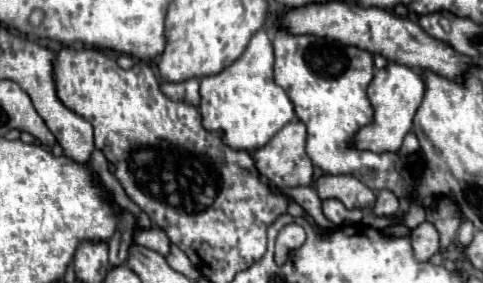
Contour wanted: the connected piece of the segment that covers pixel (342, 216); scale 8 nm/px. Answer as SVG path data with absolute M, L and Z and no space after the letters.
M330 199L330 201L324 201L322 203L322 211L324 211L324 217L330 219L334 225L338 227L344 227L344 225L354 225L354 223L360 223L362 217L364 217L364 209L348 209L346 205L342 205L342 201L338 199Z

